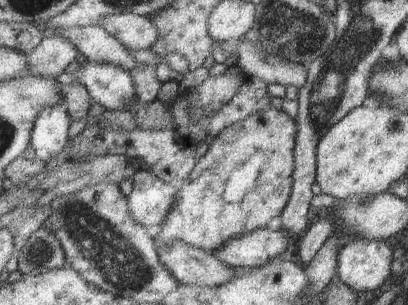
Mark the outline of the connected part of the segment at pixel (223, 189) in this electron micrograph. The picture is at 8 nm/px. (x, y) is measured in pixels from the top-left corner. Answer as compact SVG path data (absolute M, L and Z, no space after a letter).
M273 106L224 128L216 137L210 139L209 149L197 161L191 176L178 189L178 197L165 224L152 230L155 244L168 245L182 240L207 252L213 252L231 237L265 229L271 218L281 216L290 202L291 186L294 186L293 172L296 169L293 154L297 138L297 121L282 109Z

